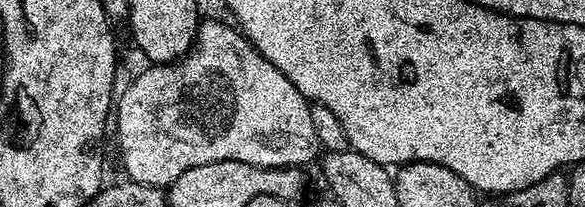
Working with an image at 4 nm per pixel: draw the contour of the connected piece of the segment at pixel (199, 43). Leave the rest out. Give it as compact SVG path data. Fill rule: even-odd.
M199 21L198 35L194 38L193 49L185 58L171 62L169 64L150 64L143 74L138 74L134 78L134 83L121 94L116 102L116 118L118 114L118 150L122 153L122 166L126 169L125 177L131 182L139 182L145 186L157 186L159 188L169 187L170 183L180 176L180 172L188 172L188 168L196 168L200 164L212 164L220 160L236 160L244 164L253 166L285 166L287 168L305 167L305 162L310 162L319 157L320 147L316 128L312 128L311 103L276 68L269 60L261 54L251 42L246 39L241 30L235 28L229 21L226 22L206 22Z

